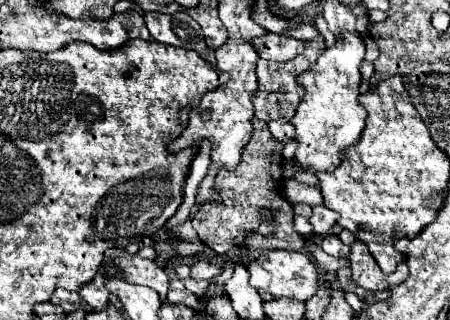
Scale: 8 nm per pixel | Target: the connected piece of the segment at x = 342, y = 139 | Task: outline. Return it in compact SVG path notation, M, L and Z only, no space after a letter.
M342 30L340 38L332 48L326 48L320 58L300 74L298 84L304 88L304 98L298 104L296 116L290 124L296 128L296 162L304 168L296 174L298 182L318 184L318 172L332 172L342 162L342 150L356 144L360 140L360 132L364 130L364 120L368 112L358 104L358 86L362 80L360 62L364 60L364 42L358 32Z

